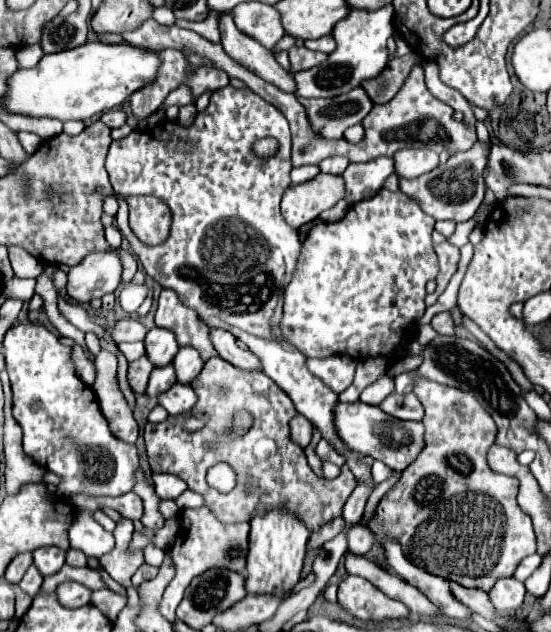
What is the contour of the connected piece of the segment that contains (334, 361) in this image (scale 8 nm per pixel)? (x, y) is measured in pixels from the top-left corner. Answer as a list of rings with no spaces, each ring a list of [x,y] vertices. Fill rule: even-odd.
[[[331,356],[327,360],[311,358],[307,360],[307,368],[313,376],[321,378],[323,384],[327,384],[333,392],[341,394],[353,380],[357,362],[349,356]]]

